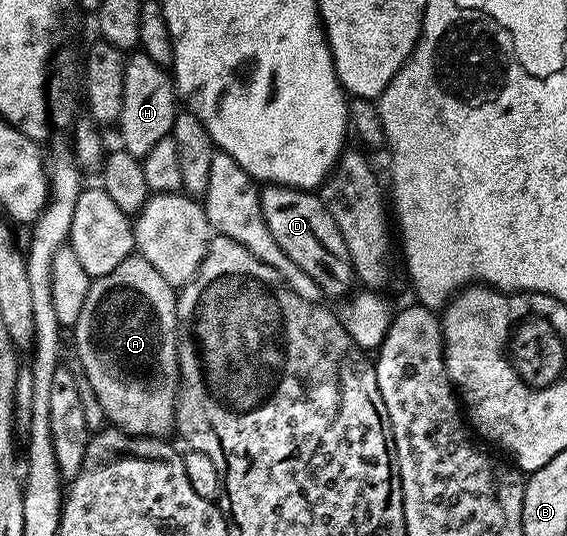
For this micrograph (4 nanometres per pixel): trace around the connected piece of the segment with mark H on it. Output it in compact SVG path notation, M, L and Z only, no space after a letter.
M130 55L125 62L123 82L123 110L119 121L121 128L120 147L135 157L144 158L155 142L159 142L173 131L173 123L179 113L179 97L175 81L162 65L156 64L150 56Z

